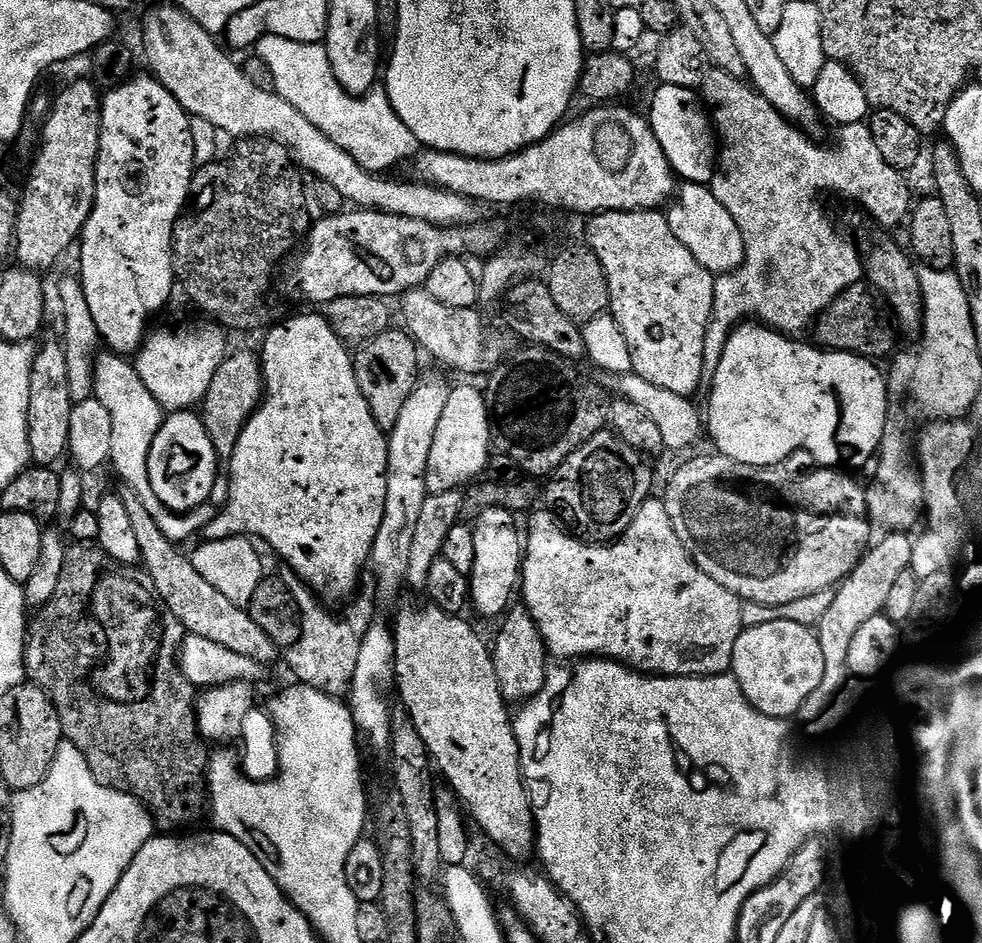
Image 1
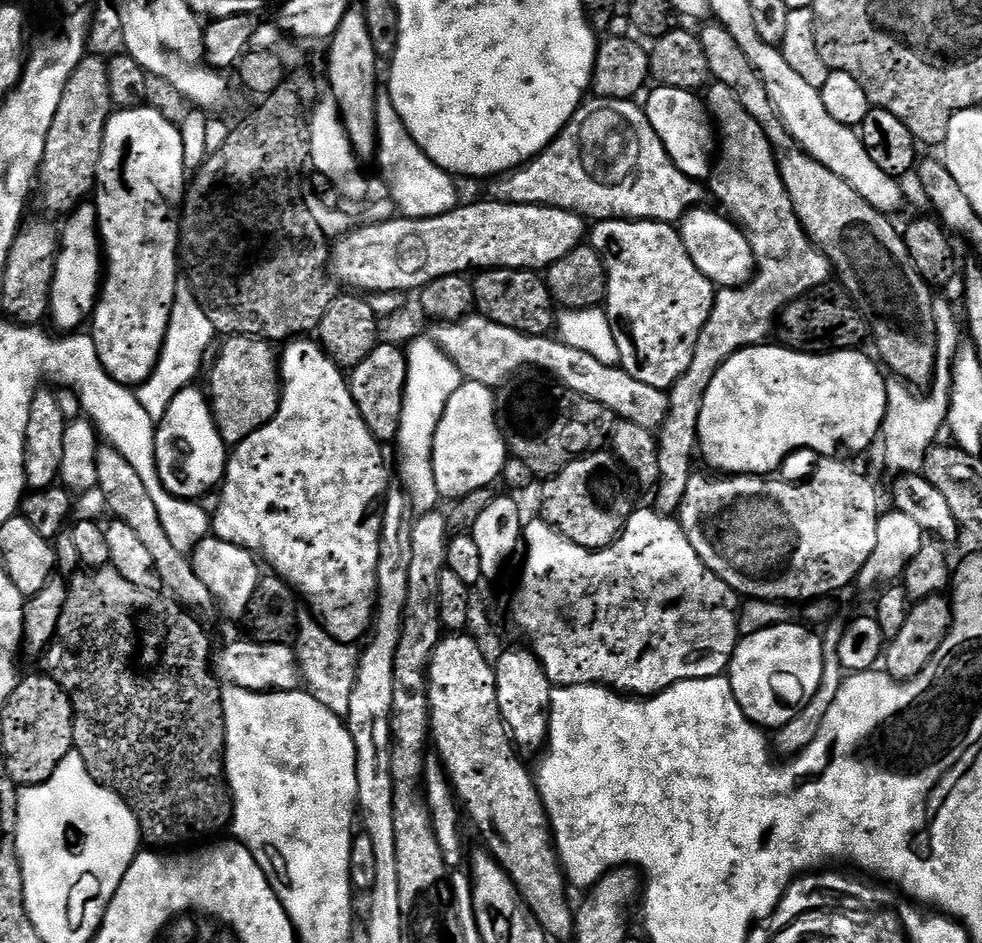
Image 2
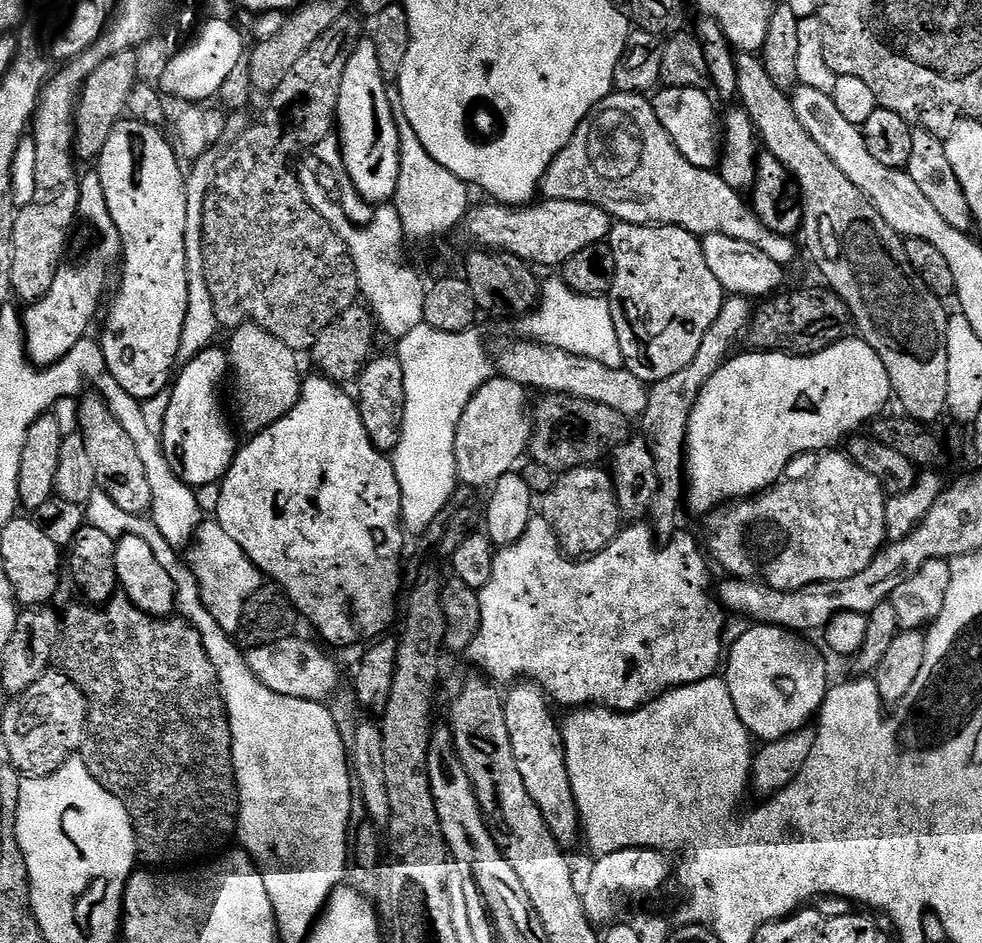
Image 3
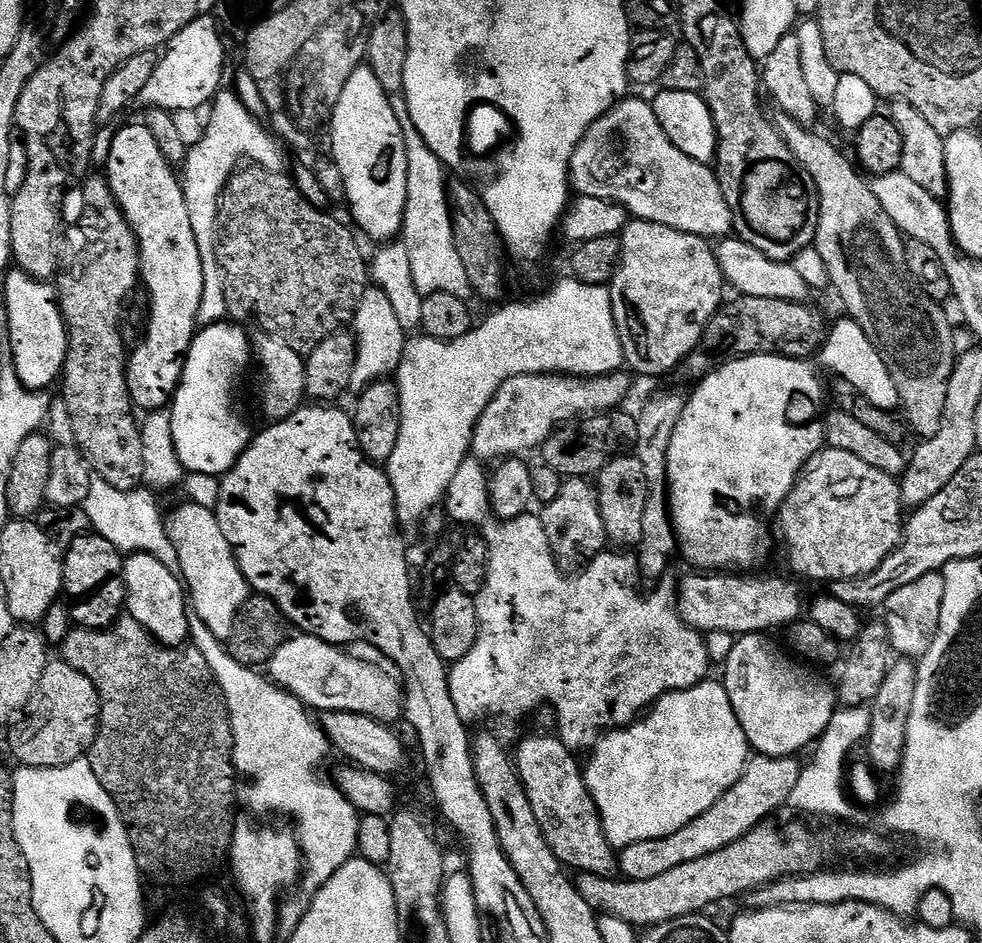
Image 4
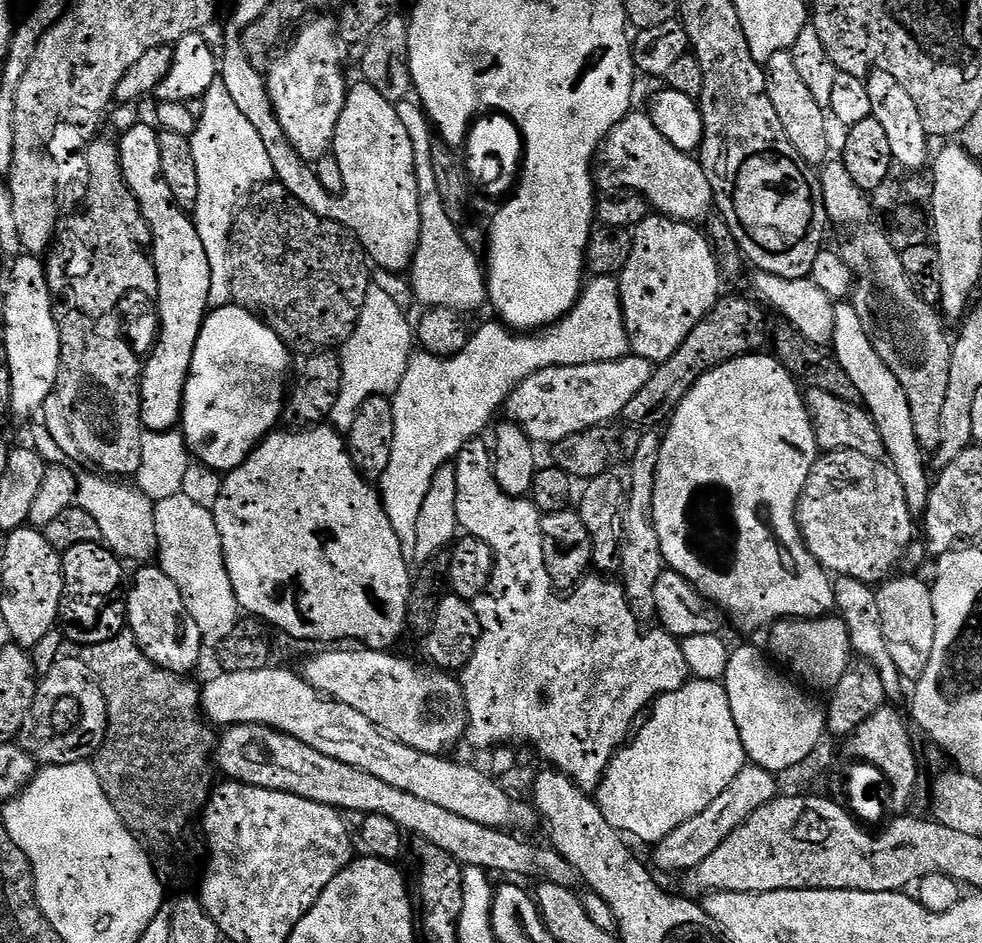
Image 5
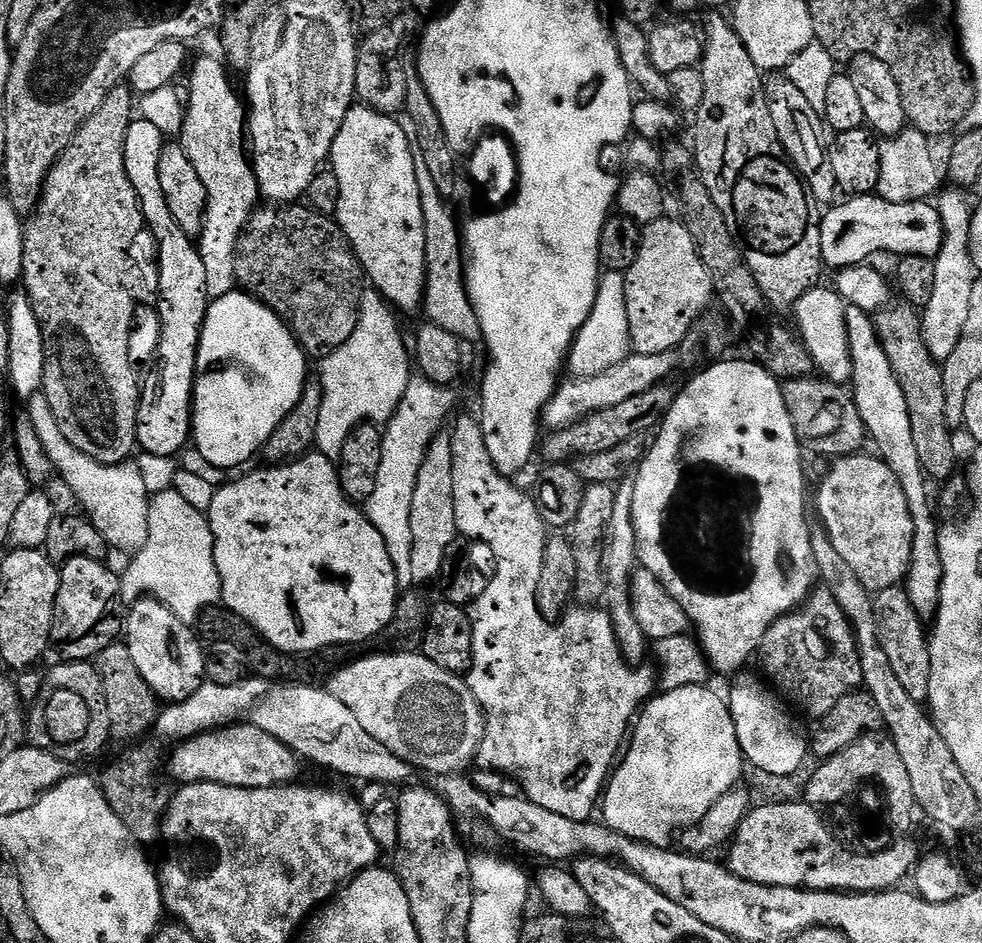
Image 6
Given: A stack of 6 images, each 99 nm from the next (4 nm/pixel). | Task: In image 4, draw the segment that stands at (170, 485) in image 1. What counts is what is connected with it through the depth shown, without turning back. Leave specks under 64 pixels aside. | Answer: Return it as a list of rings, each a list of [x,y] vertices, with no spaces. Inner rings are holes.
[[[221,322],[201,327],[192,337],[188,356],[184,359],[184,373],[176,395],[171,397],[170,411],[173,422],[174,449],[185,473],[197,472],[223,477],[238,462],[238,458],[248,449],[250,431],[240,408],[236,405],[235,392],[240,388],[240,379],[254,360],[252,342],[249,333],[243,332],[236,324]]]

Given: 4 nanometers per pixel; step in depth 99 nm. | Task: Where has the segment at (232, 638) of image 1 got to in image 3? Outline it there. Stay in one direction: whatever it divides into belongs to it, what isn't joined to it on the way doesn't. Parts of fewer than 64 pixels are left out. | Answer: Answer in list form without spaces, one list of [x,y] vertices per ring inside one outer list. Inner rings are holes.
[[[85,395],[79,401],[78,434],[86,442],[86,454],[94,466],[97,489],[107,494],[120,509],[126,510],[126,514],[143,516],[152,507],[150,478],[146,478],[146,466],[142,466],[142,458],[130,439],[130,434],[122,430],[122,422],[118,422],[103,396],[91,395]]]

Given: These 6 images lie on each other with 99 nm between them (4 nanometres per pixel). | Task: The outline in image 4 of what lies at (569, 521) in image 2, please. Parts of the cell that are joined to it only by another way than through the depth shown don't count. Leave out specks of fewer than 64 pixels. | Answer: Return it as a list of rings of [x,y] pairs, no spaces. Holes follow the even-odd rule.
[[[565,479],[562,490],[558,490],[558,498],[543,505],[539,518],[546,530],[554,562],[565,574],[575,574],[587,568],[595,556],[599,556],[609,547],[606,526],[602,522],[596,489],[591,479]]]

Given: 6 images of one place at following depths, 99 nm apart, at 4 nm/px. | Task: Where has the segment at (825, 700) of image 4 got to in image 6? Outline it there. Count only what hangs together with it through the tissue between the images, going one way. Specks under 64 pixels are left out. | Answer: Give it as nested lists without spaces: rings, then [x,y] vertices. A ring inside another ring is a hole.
[[[748,676],[738,681],[732,693],[726,696],[741,753],[751,767],[766,774],[797,775],[804,759],[809,759],[809,741],[796,729],[796,720],[788,713],[789,705],[763,679],[760,680]]]

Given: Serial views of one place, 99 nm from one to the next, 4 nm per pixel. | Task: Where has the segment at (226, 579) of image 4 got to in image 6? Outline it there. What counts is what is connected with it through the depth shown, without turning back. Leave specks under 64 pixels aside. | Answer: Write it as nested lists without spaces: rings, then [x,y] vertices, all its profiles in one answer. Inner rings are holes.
[[[174,488],[151,497],[148,505],[148,540],[131,560],[132,565],[122,572],[125,601],[135,602],[147,596],[159,598],[178,614],[178,618],[189,622],[195,621],[195,616],[203,608],[211,609],[221,603],[222,587],[220,574],[216,568],[216,539],[212,526],[208,523],[207,515],[193,508]]]

